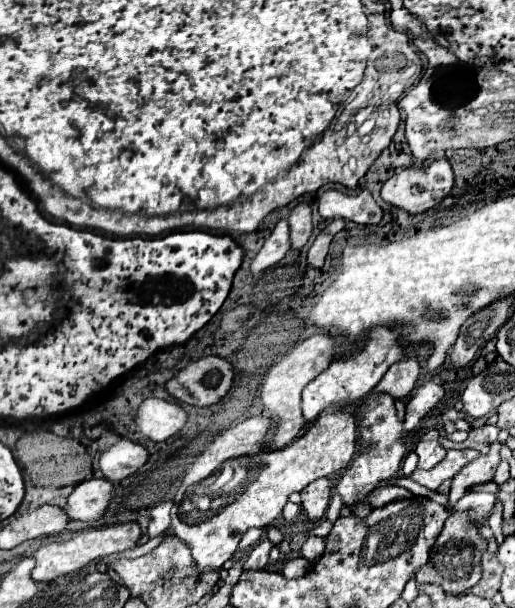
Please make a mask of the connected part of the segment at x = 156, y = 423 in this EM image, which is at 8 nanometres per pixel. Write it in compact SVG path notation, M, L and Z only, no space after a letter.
M147 398L135 416L141 434L153 442L163 442L175 436L187 422L187 412L177 402L167 402L159 398Z

